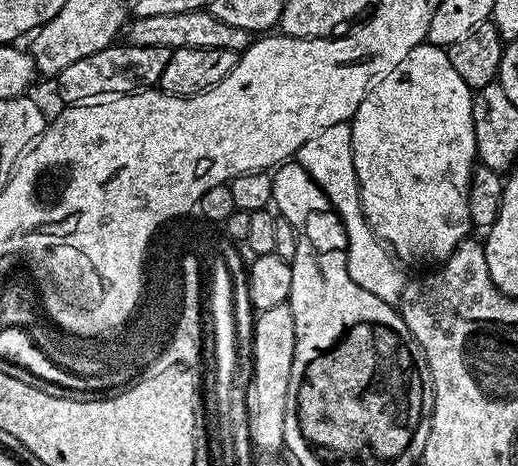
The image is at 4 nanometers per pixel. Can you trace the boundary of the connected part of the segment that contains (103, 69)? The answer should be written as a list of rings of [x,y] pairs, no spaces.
[[[114,42],[111,47],[99,50],[99,54],[91,54],[79,62],[74,62],[72,66],[67,66],[67,70],[56,76],[57,92],[62,100],[60,103],[68,106],[103,94],[152,89],[160,85],[163,69],[172,53],[173,49],[167,46],[135,46],[128,42]]]

